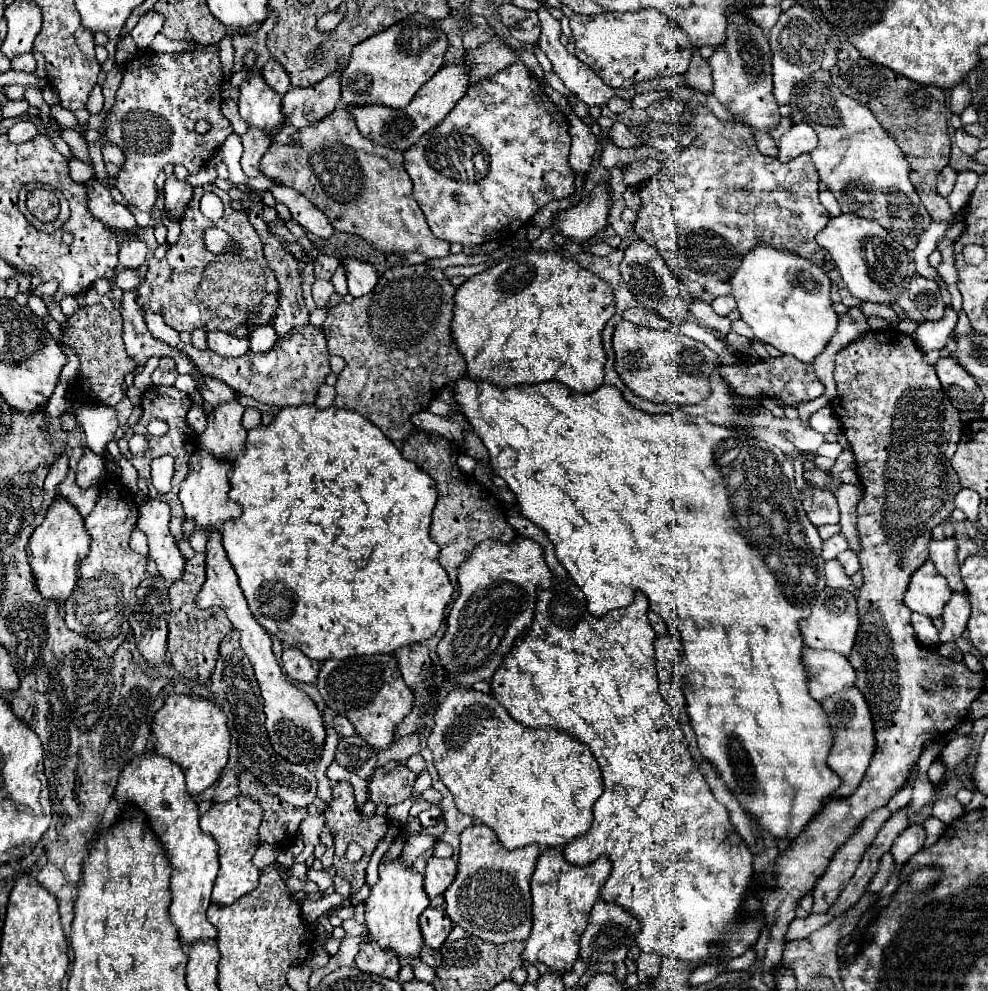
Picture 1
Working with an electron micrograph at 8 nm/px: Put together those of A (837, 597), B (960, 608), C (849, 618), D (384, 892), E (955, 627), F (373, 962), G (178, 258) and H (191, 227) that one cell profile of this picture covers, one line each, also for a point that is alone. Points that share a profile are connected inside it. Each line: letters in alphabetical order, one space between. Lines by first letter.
A C
B E
D
F
G H

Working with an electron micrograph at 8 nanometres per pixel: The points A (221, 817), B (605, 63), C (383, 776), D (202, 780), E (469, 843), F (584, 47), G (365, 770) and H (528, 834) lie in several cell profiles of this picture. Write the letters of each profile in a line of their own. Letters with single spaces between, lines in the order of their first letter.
A
B F
C
D
E
G
H

